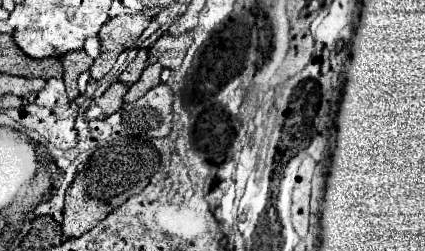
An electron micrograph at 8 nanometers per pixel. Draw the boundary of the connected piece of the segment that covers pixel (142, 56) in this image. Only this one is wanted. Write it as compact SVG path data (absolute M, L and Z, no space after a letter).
M140 49L138 55L134 57L134 61L120 73L118 81L122 83L128 83L128 85L134 85L138 79L140 79L140 73L144 71L146 67L146 61L148 61L148 49Z

